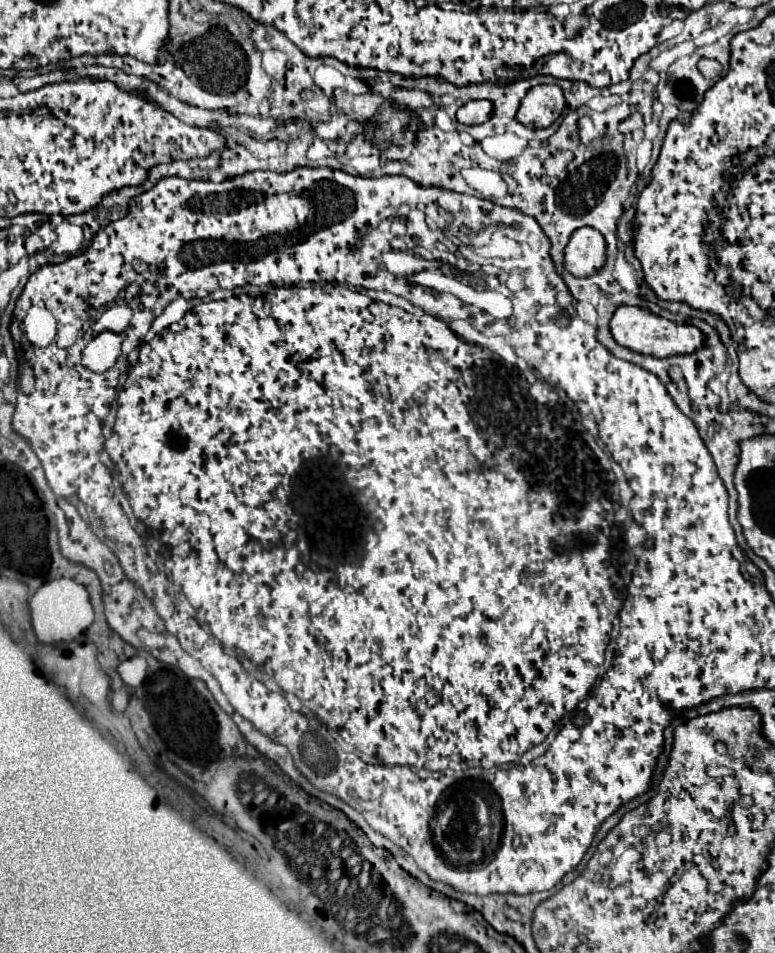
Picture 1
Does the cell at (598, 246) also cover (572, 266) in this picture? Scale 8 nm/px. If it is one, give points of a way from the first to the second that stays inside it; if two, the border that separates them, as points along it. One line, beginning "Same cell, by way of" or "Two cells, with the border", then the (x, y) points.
Same cell, by way of (589, 263)

